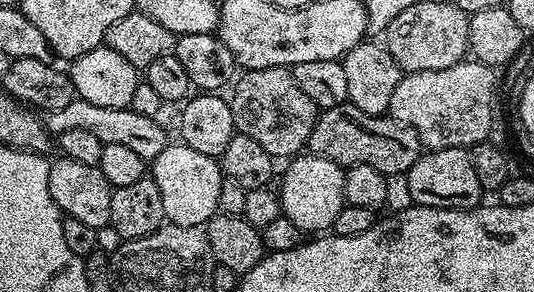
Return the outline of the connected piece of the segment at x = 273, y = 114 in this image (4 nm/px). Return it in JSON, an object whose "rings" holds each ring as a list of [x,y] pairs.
{"rings":[[[277,65],[267,69],[247,69],[233,82],[233,89],[234,94],[229,94],[228,100],[232,107],[232,123],[238,133],[256,139],[256,143],[275,159],[293,158],[307,148],[320,110],[300,87],[296,87],[296,79],[289,68]]]}

